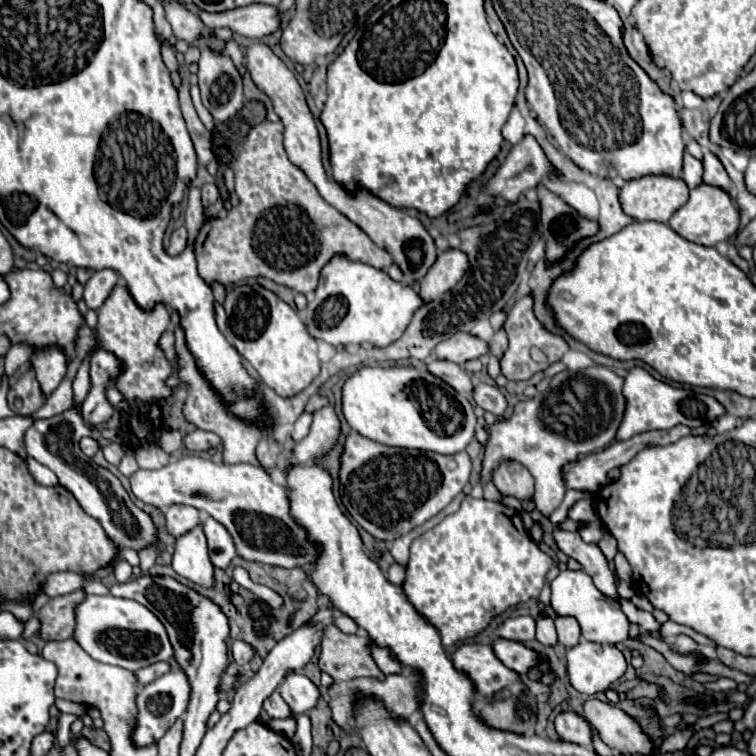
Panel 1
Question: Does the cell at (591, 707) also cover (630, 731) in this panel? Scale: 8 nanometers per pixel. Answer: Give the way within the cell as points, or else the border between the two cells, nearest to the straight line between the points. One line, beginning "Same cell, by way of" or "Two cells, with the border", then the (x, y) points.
Same cell, by way of (606, 712)

